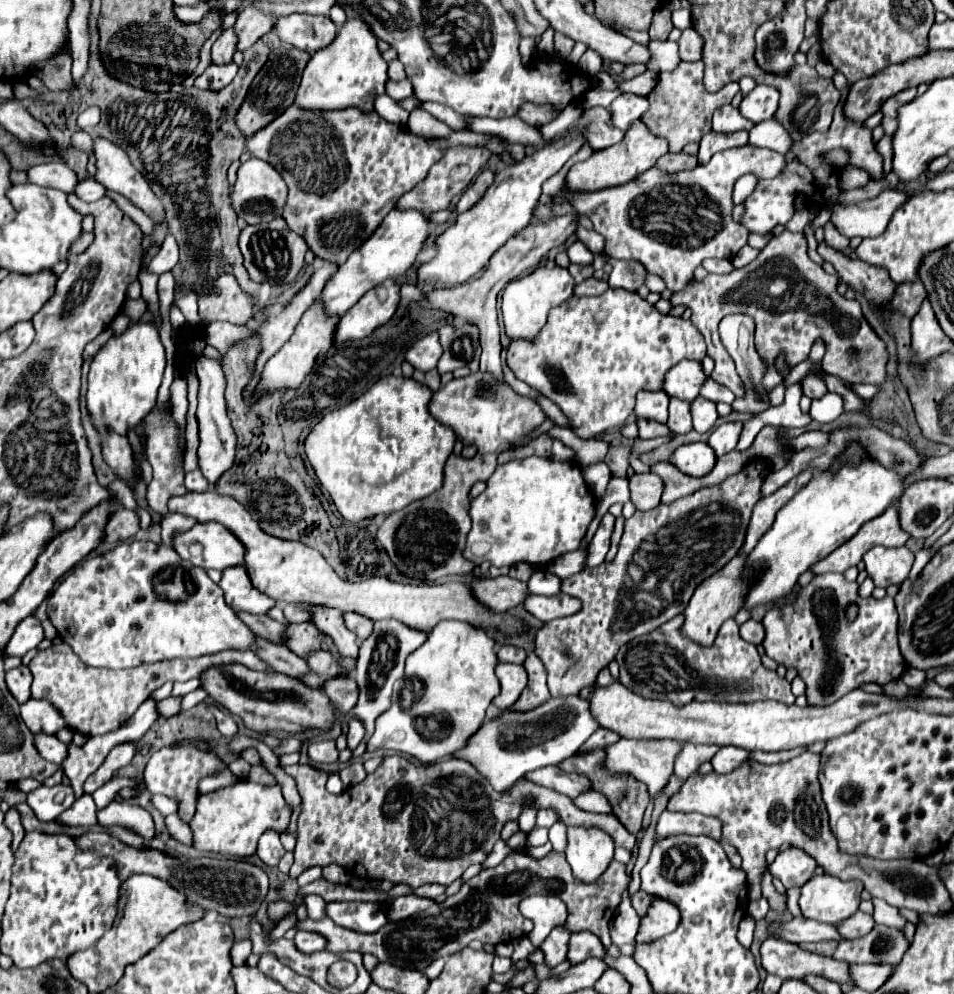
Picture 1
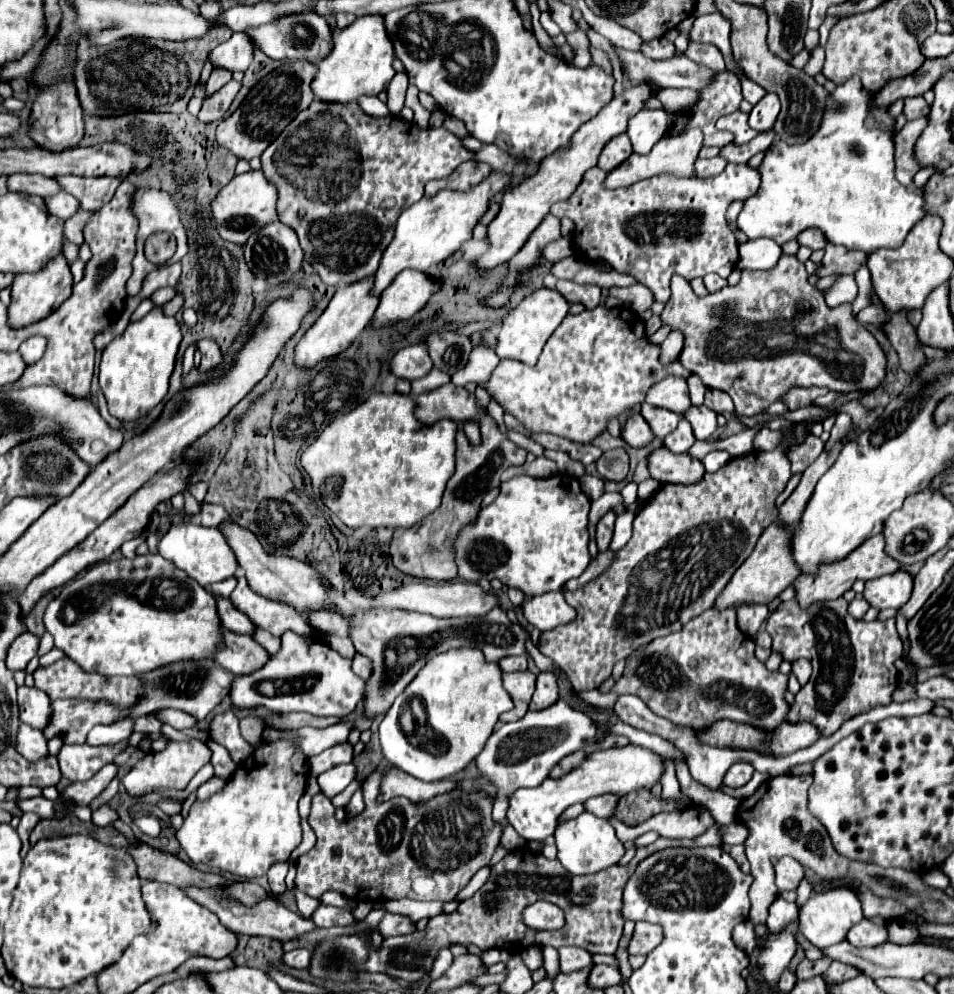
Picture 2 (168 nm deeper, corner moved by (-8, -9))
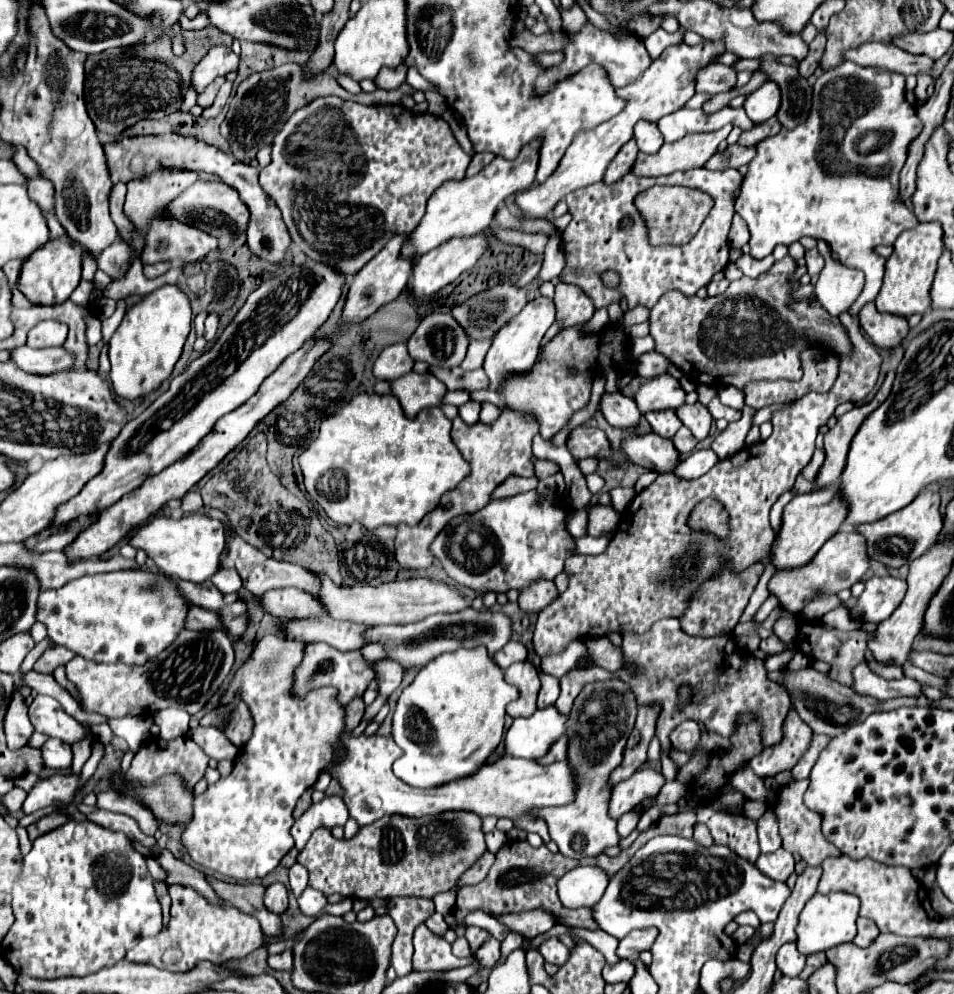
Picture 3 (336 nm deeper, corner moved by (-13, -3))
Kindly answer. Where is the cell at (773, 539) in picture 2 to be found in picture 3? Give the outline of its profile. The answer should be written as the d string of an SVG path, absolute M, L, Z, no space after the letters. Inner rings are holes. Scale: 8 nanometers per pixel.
M835 488L813 490L809 494L795 496L783 510L781 528L763 564L773 564L775 570L787 570L787 568L791 570L809 564L809 560L813 560L813 556L841 528L841 524L843 524L843 508L835 504Z

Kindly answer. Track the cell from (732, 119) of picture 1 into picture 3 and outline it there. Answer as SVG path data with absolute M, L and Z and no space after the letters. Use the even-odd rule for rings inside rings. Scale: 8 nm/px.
M731 106L717 110L715 114L709 114L709 116L702 109L681 108L657 120L657 126L665 142L675 142L683 138L685 134L713 132L713 130L723 128L725 124L739 126L741 130L751 130L755 126L743 108L731 108Z

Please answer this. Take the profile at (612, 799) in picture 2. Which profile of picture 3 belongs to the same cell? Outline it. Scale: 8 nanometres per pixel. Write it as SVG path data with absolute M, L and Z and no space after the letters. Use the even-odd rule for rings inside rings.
M639 768L629 780L619 782L611 790L609 800L609 814L619 820L625 812L633 810L643 798L657 796L665 778L663 774L651 770L651 768Z

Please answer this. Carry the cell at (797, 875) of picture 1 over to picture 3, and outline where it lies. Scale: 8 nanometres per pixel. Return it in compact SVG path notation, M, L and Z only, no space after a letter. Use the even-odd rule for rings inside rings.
M777 850L773 854L761 854L755 866L769 878L785 882L795 872L795 858L791 852Z

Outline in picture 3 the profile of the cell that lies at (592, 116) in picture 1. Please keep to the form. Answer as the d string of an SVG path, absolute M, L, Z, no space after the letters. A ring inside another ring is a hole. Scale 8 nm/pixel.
M631 138L627 144L621 146L621 150L617 152L617 156L615 156L615 158L611 160L611 164L607 166L607 172L605 172L603 182L611 184L611 182L619 180L619 176L625 176L625 174L631 170L633 162L635 162L635 156L637 156L637 144L635 144L635 140Z

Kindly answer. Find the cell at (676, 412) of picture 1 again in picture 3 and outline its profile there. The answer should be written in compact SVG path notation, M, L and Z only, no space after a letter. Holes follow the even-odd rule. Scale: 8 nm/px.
M683 426L671 440L673 440L675 448L677 448L681 454L691 454L691 450L695 450L695 446L697 446L695 436L691 436L691 430L685 428L685 426Z

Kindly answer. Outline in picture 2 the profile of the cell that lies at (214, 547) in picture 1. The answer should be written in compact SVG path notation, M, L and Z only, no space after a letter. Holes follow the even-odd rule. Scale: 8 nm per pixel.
M180 522L180 524L170 526L170 530L158 542L158 554L162 558L170 560L176 568L184 570L200 586L210 586L214 582L230 578L238 570L236 556L230 550L222 532L220 530L210 530L206 526L198 526L196 522Z

